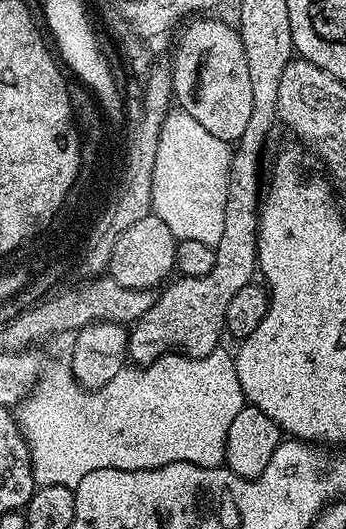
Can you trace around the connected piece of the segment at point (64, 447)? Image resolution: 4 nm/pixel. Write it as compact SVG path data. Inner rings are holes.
M220 348L200 358L167 354L142 368L124 368L98 390L81 386L70 365L44 369L30 396L19 403L17 421L31 453L36 487L61 484L74 488L89 472L97 472L97 468L152 470L174 462L204 465L203 418L229 420L241 412L244 404L232 351Z

